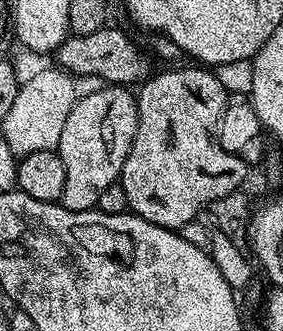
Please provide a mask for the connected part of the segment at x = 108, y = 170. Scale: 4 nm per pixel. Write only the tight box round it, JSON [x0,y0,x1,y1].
[56,84,137,210]

